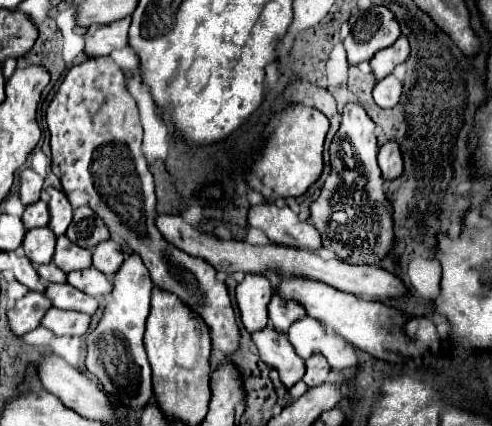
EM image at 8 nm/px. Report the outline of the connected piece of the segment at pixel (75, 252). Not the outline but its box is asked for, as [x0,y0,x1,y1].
[52,237,92,273]

